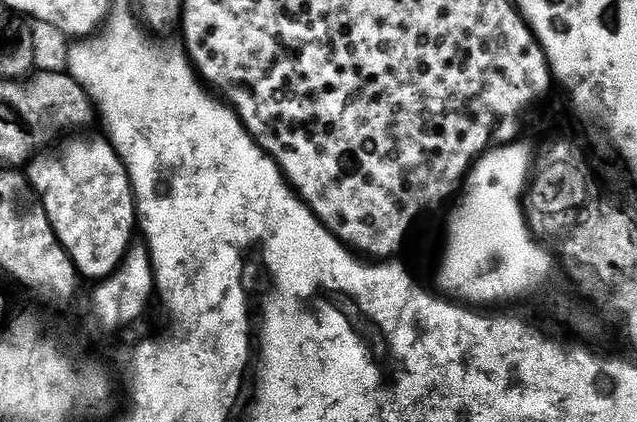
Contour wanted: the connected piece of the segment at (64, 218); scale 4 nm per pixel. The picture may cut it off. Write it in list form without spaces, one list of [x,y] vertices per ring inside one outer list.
[[[110,141],[103,142],[77,142],[69,147],[60,158],[43,158],[47,156],[39,156],[30,163],[29,181],[31,189],[39,195],[41,204],[45,208],[45,212],[49,216],[49,224],[53,224],[53,232],[59,237],[59,243],[67,249],[67,254],[74,260],[75,268],[79,271],[84,279],[95,278],[94,280],[102,280],[108,278],[115,273],[116,268],[123,263],[123,257],[127,254],[127,249],[133,245],[134,234],[137,234],[137,211],[135,209],[135,189],[131,186],[131,181],[127,175],[127,170],[123,166],[123,162],[117,156],[117,152],[112,148]]]

